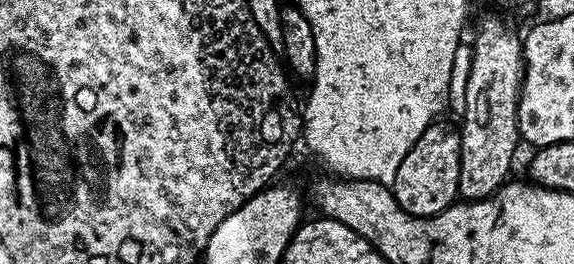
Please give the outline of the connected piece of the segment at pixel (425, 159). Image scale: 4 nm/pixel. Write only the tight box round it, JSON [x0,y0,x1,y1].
[392,123,461,217]

